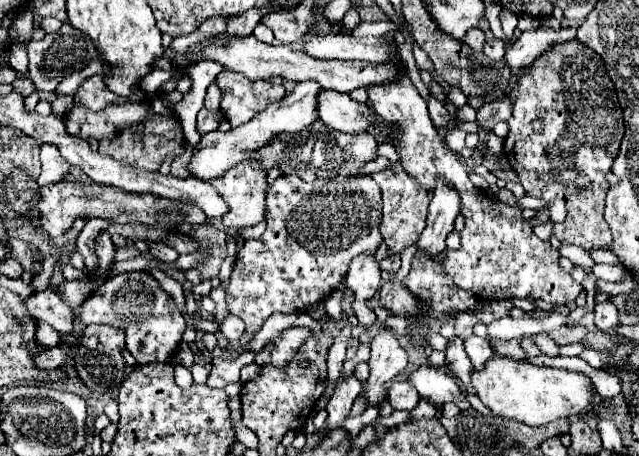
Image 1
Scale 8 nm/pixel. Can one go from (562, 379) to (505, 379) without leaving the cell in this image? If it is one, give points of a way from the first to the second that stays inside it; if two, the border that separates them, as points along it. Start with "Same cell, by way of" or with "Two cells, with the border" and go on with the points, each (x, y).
Same cell, by way of (523, 385)

